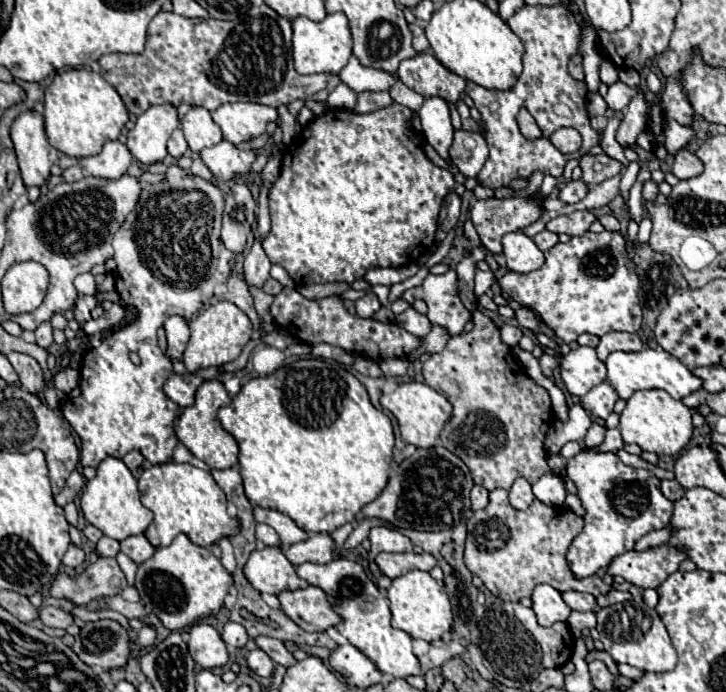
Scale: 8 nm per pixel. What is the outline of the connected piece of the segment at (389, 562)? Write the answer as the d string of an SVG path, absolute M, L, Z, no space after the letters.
M403 552L403 554L379 554L375 558L377 566L381 568L381 572L389 578L397 578L407 574L409 570L425 570L429 572L433 566L437 566L437 560L423 552L423 554L413 554L413 552Z

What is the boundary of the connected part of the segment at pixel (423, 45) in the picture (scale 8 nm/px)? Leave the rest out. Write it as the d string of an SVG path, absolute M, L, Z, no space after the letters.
M411 24L409 28L411 28L411 32L413 32L413 46L417 48L417 52L427 50L427 48L429 48L429 42L427 42L427 38L425 38L425 32L423 32L419 26L415 26L415 24Z

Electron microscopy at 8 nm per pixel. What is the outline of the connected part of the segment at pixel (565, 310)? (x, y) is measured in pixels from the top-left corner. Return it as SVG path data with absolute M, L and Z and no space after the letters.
M587 232L585 236L573 236L567 244L555 244L545 252L545 264L527 274L507 272L499 278L499 286L513 300L533 310L563 342L577 340L579 334L589 332L595 336L605 336L611 330L635 334L641 328L641 306L639 306L639 278L635 274L635 264L625 252L625 240L621 232Z

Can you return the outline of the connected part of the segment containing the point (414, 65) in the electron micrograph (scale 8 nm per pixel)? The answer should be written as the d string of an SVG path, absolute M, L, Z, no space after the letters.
M431 52L403 60L399 65L399 79L407 88L423 94L425 98L441 96L455 105L465 90L465 80L449 72Z

